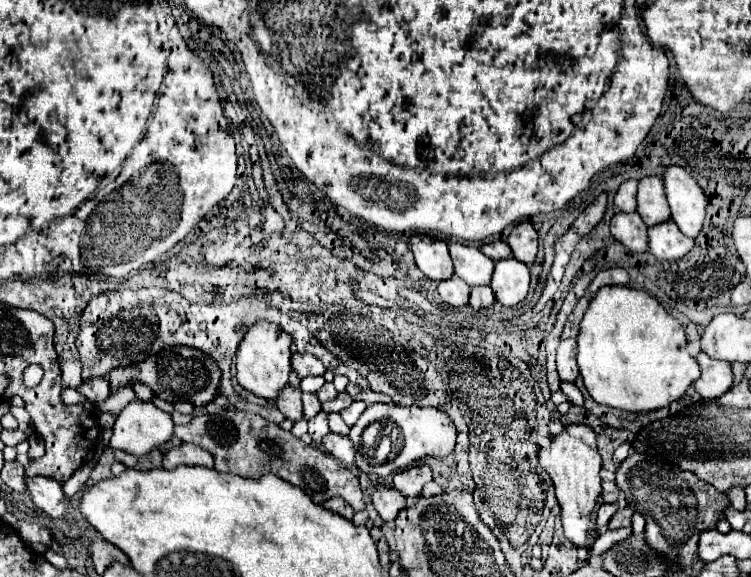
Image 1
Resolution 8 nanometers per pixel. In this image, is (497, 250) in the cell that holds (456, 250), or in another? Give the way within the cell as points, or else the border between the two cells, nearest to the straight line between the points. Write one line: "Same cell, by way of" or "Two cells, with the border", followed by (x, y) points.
Two cells, with the border (479, 248), (486, 256), (488, 256), (488, 258), (491, 258), (496, 263)

